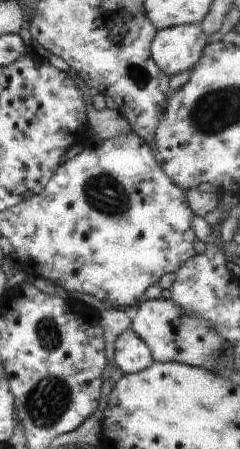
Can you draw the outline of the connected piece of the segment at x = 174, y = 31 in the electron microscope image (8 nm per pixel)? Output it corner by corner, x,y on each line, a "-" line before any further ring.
181,24
161,29
152,41
153,61
169,78
192,69
204,55
207,35
201,25

